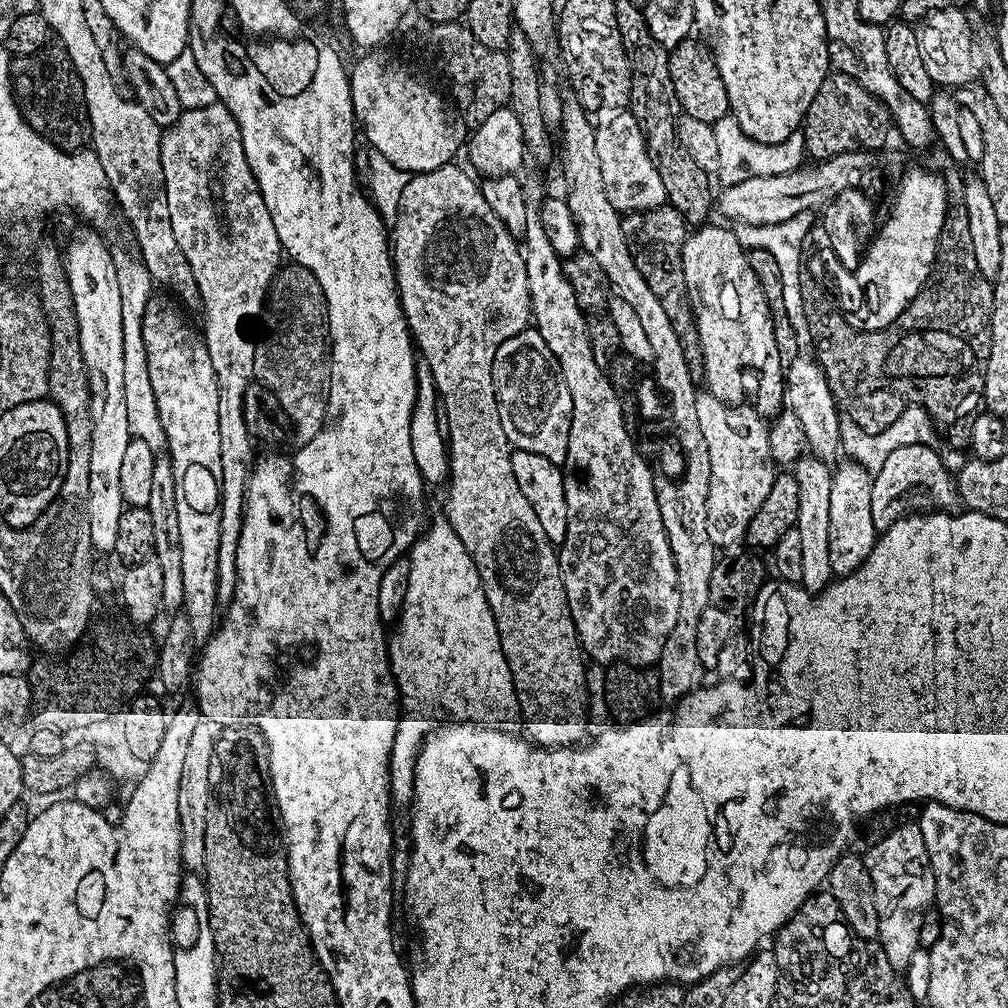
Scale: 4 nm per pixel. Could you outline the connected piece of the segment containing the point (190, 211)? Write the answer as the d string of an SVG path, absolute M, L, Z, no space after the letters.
M211 102L212 104L204 104L201 108L192 108L181 111L180 117L173 122L170 127L163 129L160 133L160 153L162 154L162 170L164 171L164 189L166 190L166 202L170 206L170 226L174 226L174 238L178 238L178 246L182 246L182 254L186 254L186 262L190 262L190 266L194 270L194 282L198 286L198 294L200 295L199 307L204 307L204 328L202 324L202 335L204 337L204 345L208 348L210 354L210 366L214 366L214 378L218 382L218 442L222 449L222 478L220 479L220 545L218 546L218 590L216 591L217 605L227 606L232 603L234 594L236 593L236 583L238 582L238 574L236 573L236 559L238 558L238 538L242 534L242 522L244 521L244 494L248 491L248 478L254 467L254 455L252 456L252 447L254 441L246 430L246 421L243 417L243 395L246 394L246 388L249 383L254 380L254 354L256 353L256 340L252 336L252 323L256 320L256 315L260 312L260 307L266 304L266 297L269 295L270 289L275 281L276 273L281 267L282 249L280 247L280 239L278 238L278 230L274 230L274 218L270 218L270 210L266 210L266 202L260 193L258 182L254 178L254 174L250 170L250 162L246 162L246 150L242 150L242 130L238 130L238 122L234 122L234 114L230 114L230 110L226 110L226 106L219 102Z

